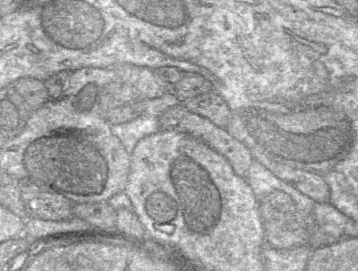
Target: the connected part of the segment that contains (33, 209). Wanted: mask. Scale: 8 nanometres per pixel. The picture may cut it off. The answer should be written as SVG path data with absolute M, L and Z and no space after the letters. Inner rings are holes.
M40 191L34 199L26 203L28 216L53 221L73 216L74 205L67 197L48 191Z

